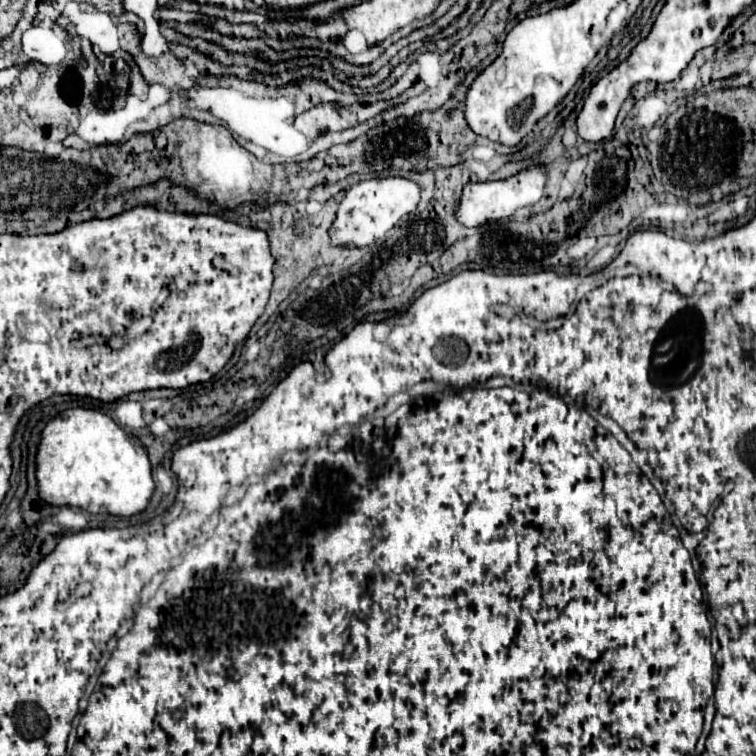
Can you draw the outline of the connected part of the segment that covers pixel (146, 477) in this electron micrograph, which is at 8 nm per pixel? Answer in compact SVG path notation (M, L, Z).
M66 409L46 423L42 429L42 439L36 451L36 479L38 495L48 505L56 507L80 507L88 513L110 513L130 517L146 509L150 495L154 491L154 481L150 473L148 453L140 439L132 433L122 431L108 415L94 409Z

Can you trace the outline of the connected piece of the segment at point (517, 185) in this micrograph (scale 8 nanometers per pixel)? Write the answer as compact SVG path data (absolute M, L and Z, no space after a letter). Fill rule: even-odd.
M536 163L536 165L530 165L522 171L518 171L514 177L508 177L504 181L468 183L464 187L460 207L456 211L458 221L466 227L476 227L486 221L498 221L498 219L510 217L516 209L522 209L526 205L534 205L544 195L544 189L548 183L548 173L550 173L550 169L546 163Z

